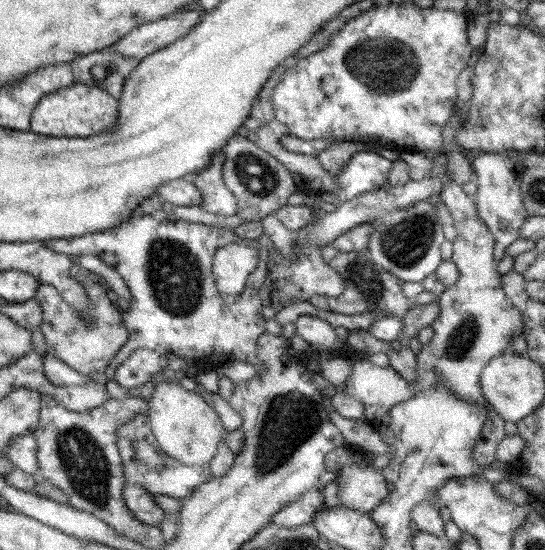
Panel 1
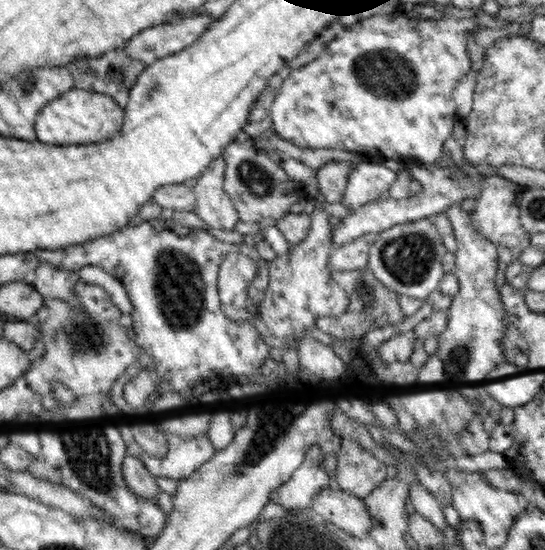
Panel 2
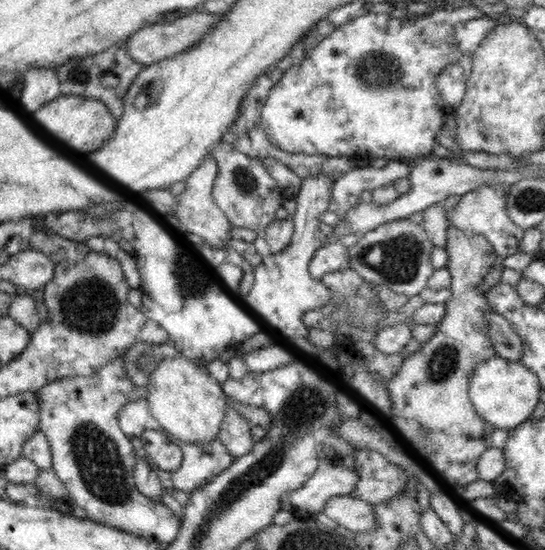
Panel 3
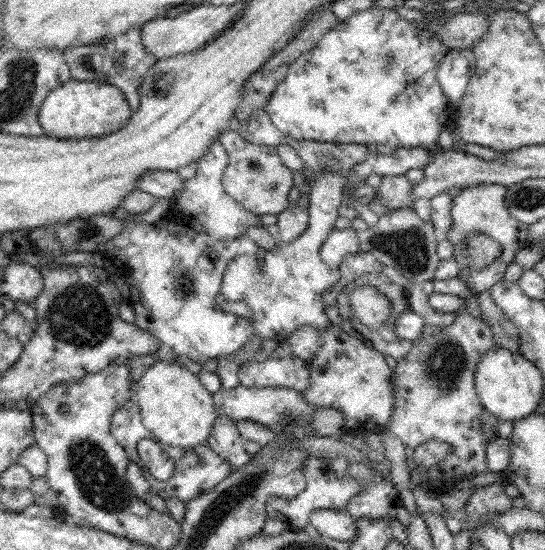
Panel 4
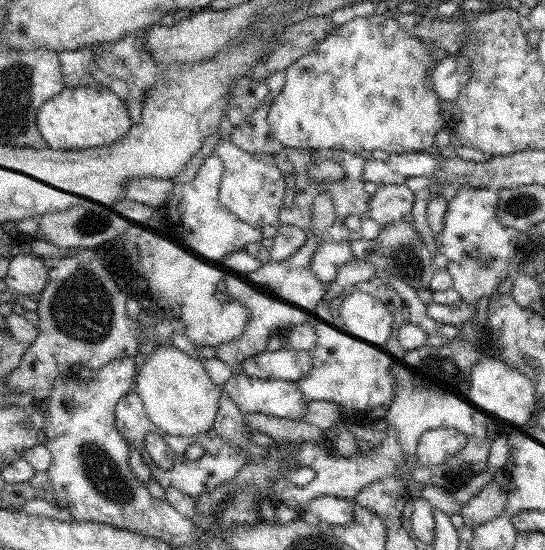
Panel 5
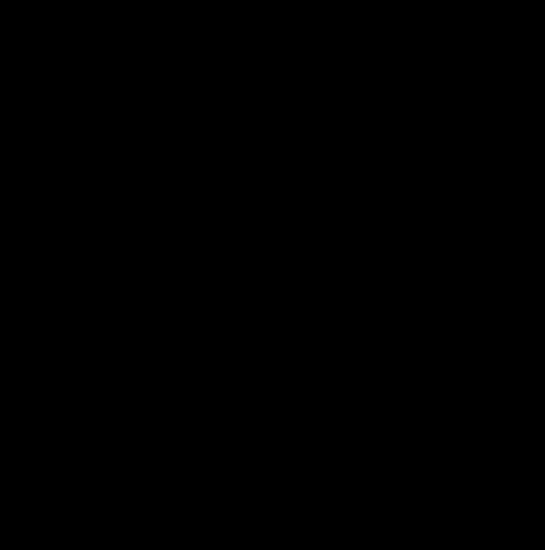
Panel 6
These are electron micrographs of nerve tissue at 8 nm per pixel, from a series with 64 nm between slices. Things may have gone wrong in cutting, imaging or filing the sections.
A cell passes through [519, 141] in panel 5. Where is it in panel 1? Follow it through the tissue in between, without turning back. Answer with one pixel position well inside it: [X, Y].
[512, 103]

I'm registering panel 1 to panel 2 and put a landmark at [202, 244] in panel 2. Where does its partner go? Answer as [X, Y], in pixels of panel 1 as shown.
[201, 237]

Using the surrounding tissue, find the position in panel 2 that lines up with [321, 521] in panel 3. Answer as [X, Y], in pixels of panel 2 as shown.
[308, 515]

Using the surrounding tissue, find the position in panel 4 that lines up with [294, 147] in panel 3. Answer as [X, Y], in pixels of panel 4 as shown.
[304, 135]

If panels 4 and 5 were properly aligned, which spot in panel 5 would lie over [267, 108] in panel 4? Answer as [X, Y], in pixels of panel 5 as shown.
[263, 116]

